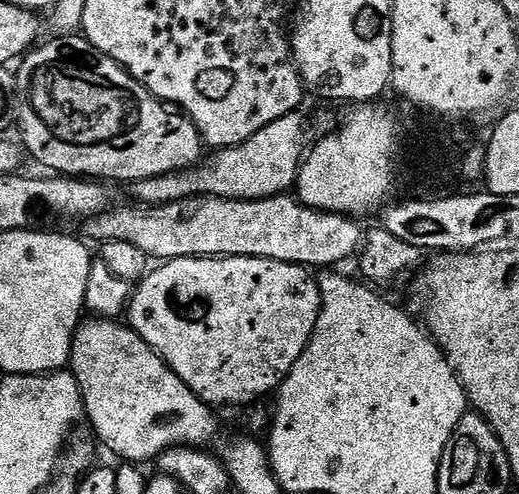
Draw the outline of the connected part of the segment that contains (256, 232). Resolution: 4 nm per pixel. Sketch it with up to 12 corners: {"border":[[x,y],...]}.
{"border":[[292,195],[109,207],[95,243],[160,263],[265,257],[336,267],[359,220]]}

